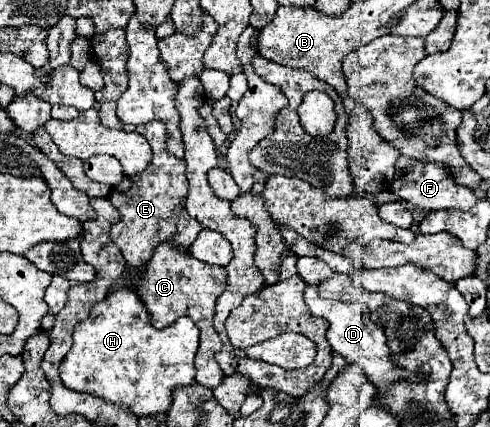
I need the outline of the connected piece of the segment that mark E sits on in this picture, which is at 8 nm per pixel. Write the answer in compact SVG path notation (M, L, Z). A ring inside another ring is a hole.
M145 125L139 127L137 133L141 133L149 141L153 149L153 161L139 175L125 177L117 187L113 187L113 193L117 193L119 197L111 197L109 193L109 201L113 203L113 207L117 207L121 215L121 219L111 227L111 239L121 249L125 261L131 267L139 269L151 259L155 247L163 241L175 241L179 247L189 249L201 227L187 213L173 213L185 201L183 197L187 197L189 183L185 177L185 161L165 151L165 127Z

